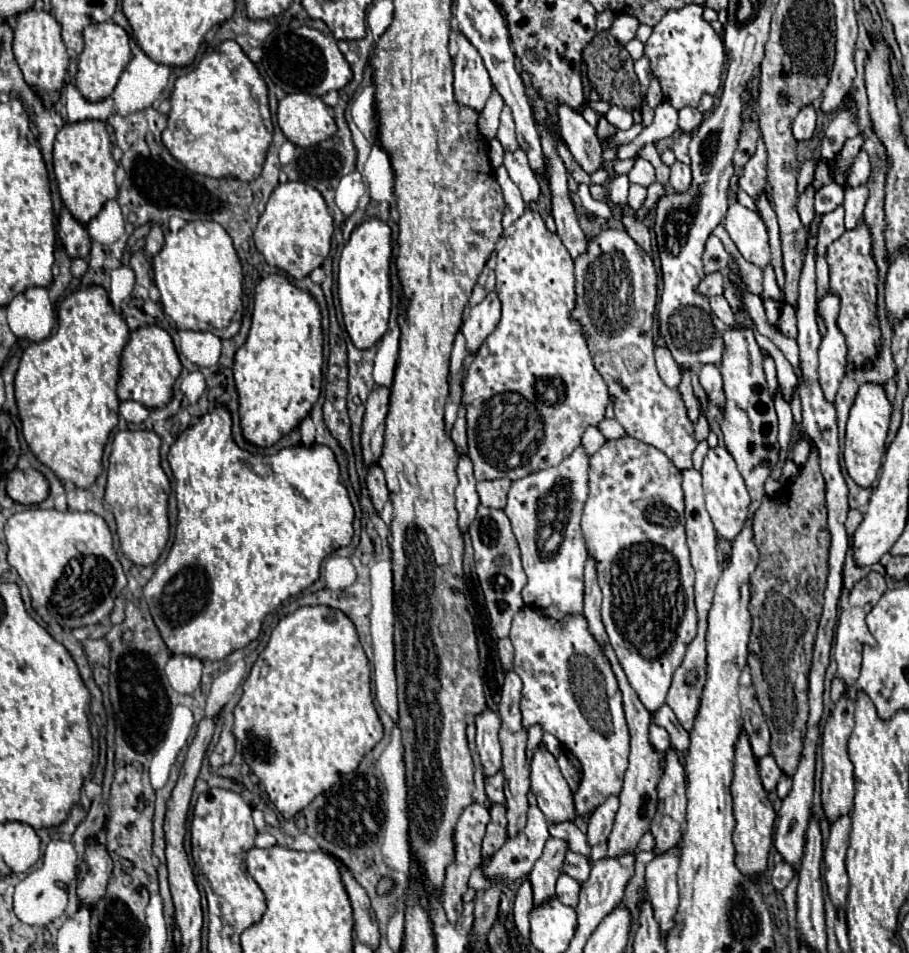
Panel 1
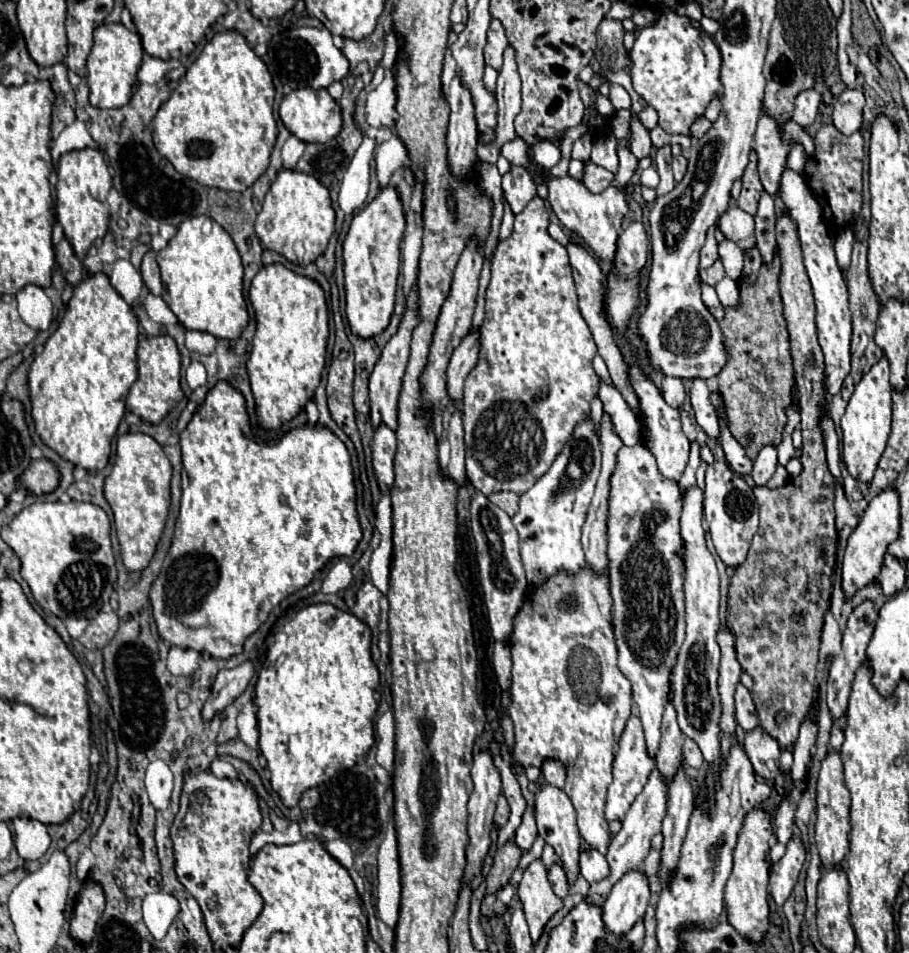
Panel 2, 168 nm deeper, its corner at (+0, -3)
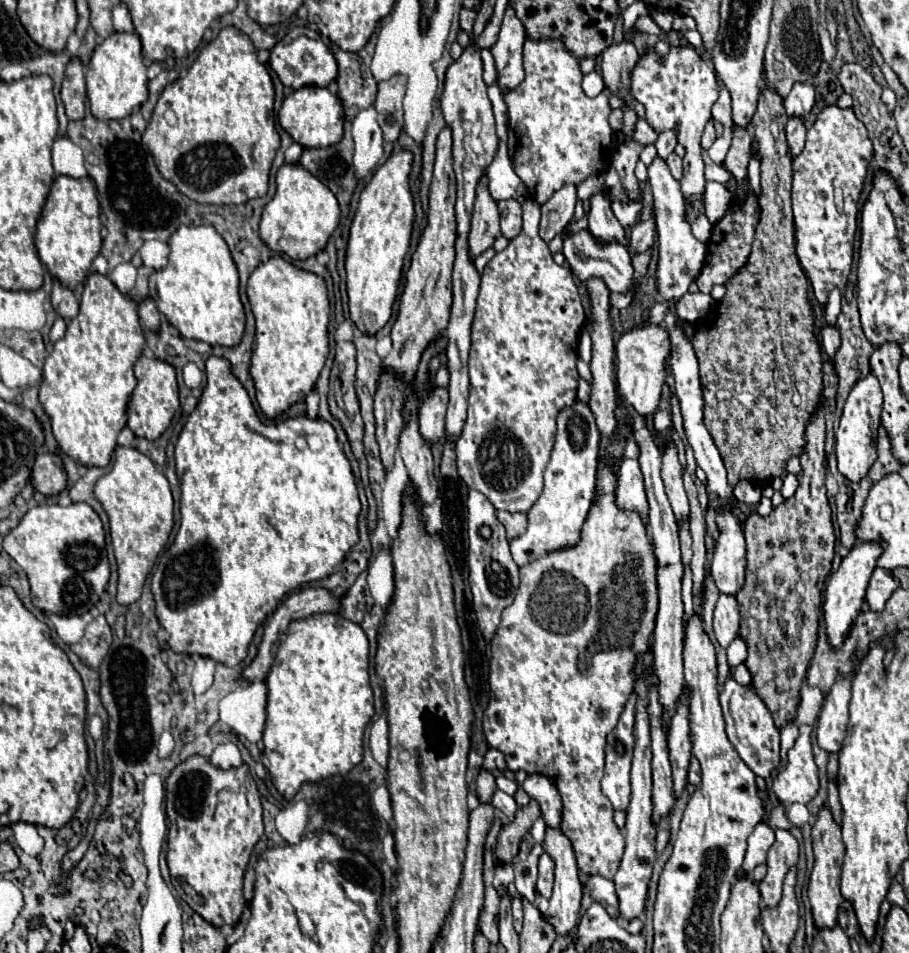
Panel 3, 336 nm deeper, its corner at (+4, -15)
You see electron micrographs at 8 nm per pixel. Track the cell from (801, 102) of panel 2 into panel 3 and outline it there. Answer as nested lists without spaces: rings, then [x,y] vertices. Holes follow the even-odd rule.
[[[795,82],[789,96],[785,98],[787,116],[803,118],[815,104],[815,88],[809,82]]]

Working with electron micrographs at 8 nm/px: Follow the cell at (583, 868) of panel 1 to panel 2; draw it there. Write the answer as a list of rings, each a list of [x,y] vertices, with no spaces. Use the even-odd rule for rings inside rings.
[[[545,844],[545,848],[543,848],[543,854],[541,854],[541,860],[543,860],[543,864],[545,864],[547,868],[551,868],[553,864],[559,864],[559,866],[563,866],[563,862],[559,860],[559,856],[555,854],[555,850],[553,850],[549,844]]]

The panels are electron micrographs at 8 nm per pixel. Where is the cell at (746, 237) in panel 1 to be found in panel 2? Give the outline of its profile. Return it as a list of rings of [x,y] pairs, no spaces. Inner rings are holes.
[[[737,204],[729,206],[729,210],[719,218],[717,228],[725,234],[725,238],[733,240],[743,252],[757,246],[755,220],[751,214],[741,210]]]

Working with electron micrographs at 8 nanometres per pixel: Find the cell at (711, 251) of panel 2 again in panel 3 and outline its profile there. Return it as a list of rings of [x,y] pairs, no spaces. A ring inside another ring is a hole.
[[[699,214],[693,222],[691,222],[691,228],[695,232],[695,238],[699,242],[707,242],[711,238],[711,222],[707,220],[705,214]]]

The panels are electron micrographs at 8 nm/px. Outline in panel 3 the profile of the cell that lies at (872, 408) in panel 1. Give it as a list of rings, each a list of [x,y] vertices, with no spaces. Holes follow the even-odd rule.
[[[873,374],[859,378],[855,382],[855,386],[851,388],[845,406],[843,406],[843,414],[841,414],[841,424],[839,430],[835,434],[835,452],[837,452],[837,464],[839,464],[839,472],[855,482],[861,480],[871,464],[875,462],[875,438],[873,438],[873,428],[879,428],[879,416],[881,416],[881,408],[883,408],[883,394],[879,388],[879,380],[875,380]]]

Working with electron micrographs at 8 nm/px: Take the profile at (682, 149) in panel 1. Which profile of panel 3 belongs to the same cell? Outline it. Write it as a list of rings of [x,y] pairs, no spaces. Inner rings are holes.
[[[639,118],[633,132],[631,132],[631,136],[625,136],[625,142],[635,140],[639,146],[647,146],[647,144],[655,142],[655,136],[657,136],[657,132],[645,122],[645,118]]]

